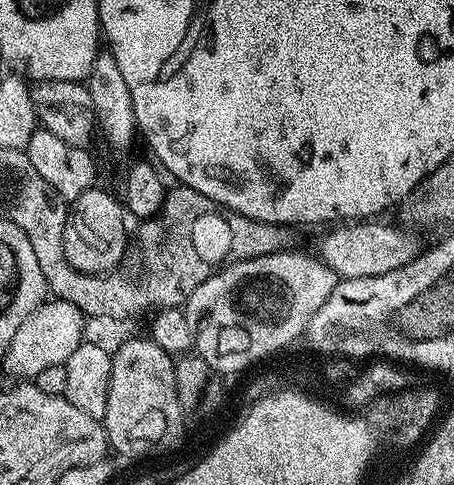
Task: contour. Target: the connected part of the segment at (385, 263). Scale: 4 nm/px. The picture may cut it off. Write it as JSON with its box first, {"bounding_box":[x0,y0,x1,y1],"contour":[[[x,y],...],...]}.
{"bounding_box":[317,221,420,279],"contour":[[[350,221],[327,230],[330,232],[318,243],[317,258],[321,259],[324,265],[328,265],[328,269],[332,269],[335,276],[342,279],[359,279],[380,277],[380,273],[400,269],[420,254],[418,239],[414,236],[417,234],[413,230],[403,229],[401,226],[389,227],[386,223],[378,222],[382,221]]]}

